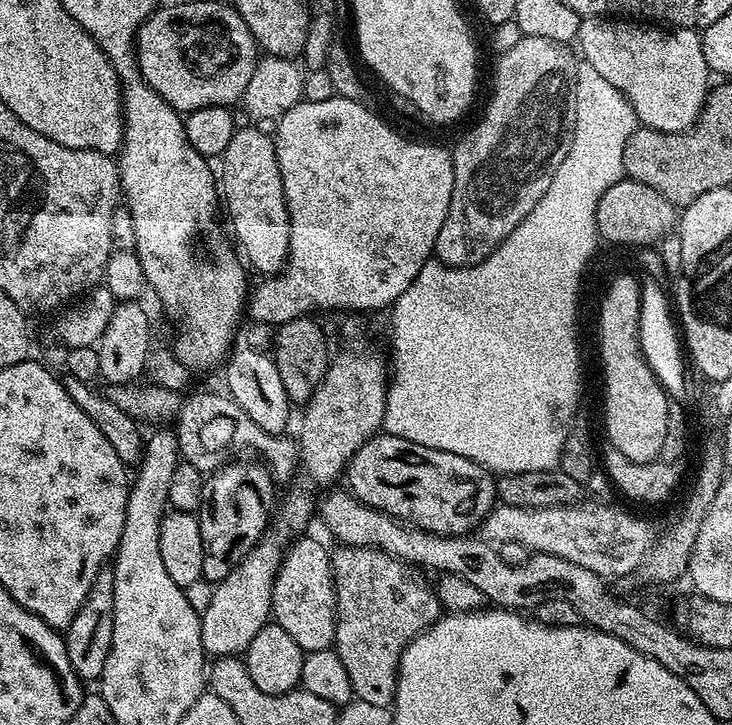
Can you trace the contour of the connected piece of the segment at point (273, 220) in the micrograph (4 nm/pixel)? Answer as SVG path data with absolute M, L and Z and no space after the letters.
M253 126L245 127L237 127L236 133L230 138L230 146L226 146L226 150L218 158L218 188L222 193L223 207L224 204L228 207L228 220L240 243L239 251L243 259L249 265L252 263L258 271L264 272L260 274L275 274L284 267L290 246L290 214L286 206L286 194L282 190L282 170L278 170L275 139Z

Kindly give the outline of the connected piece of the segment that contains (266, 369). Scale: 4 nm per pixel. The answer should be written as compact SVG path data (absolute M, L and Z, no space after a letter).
M245 346L237 347L227 357L223 372L223 387L230 393L233 402L246 414L250 414L255 424L275 436L285 435L289 431L288 419L291 418L294 408L286 394L286 386L282 386L282 374L278 374L276 361L267 351L260 352Z

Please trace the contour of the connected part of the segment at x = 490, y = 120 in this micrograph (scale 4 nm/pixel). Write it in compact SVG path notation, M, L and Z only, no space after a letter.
M521 36L514 46L510 46L510 50L499 53L497 60L500 61L496 64L496 81L492 84L492 97L488 100L488 109L485 110L484 117L457 142L456 148L451 149L454 190L450 198L450 210L446 214L446 222L442 222L442 230L438 230L436 239L434 256L439 263L451 268L469 268L482 263L528 217L530 210L534 210L534 206L538 206L538 202L542 202L542 194L546 194L546 190L550 190L550 182L554 182L554 174L558 170L558 166L562 166L562 162L570 150L576 125L576 78L573 75L574 59L572 60L571 51L573 52L573 49L569 45L559 44L550 38Z

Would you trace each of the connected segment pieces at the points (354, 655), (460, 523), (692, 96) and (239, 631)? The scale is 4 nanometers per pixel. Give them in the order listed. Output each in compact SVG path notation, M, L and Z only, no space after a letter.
M345 544L337 547L337 552L331 553L332 558L332 581L336 583L336 639L334 641L334 651L338 658L342 658L342 666L346 666L346 675L350 678L350 686L355 699L362 702L370 702L371 705L389 707L396 698L396 675L400 669L400 659L406 650L409 642L420 632L424 632L431 624L435 624L442 615L442 605L440 597L437 596L435 587L427 584L419 571L413 570L404 561L394 558L377 548L363 548L362 546L350 546Z
M387 434L373 436L356 451L346 469L347 480L360 503L439 536L475 533L498 503L497 481L478 462Z
M586 16L581 19L576 35L583 63L594 66L610 86L614 86L630 102L637 121L645 128L663 132L685 132L696 123L704 99L710 91L710 71L702 54L701 33L695 27L673 28L644 26L635 28L632 24L619 24L619 19L608 16Z
M292 492L284 501L279 501L274 515L271 517L262 542L255 544L226 574L226 578L215 581L210 598L210 606L200 613L200 629L202 630L202 646L209 657L240 656L247 652L250 642L254 642L254 634L270 623L272 615L272 591L284 554L293 539L308 523L314 520L314 500L308 492Z

